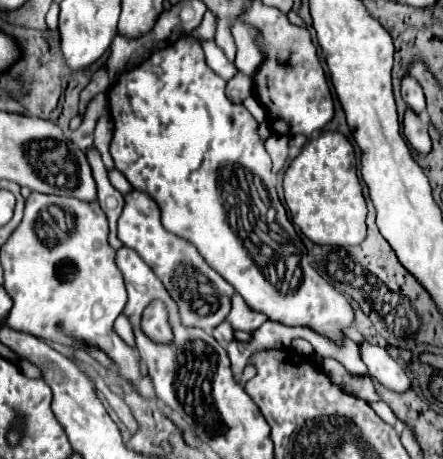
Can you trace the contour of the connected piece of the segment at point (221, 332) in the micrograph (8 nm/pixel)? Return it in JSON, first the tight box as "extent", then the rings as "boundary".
{"extent":[214,322,234,346],"boundary":[[[222,322],[222,324],[214,330],[214,338],[216,338],[222,346],[226,346],[226,344],[234,338],[234,328],[232,328],[228,322]]]}

